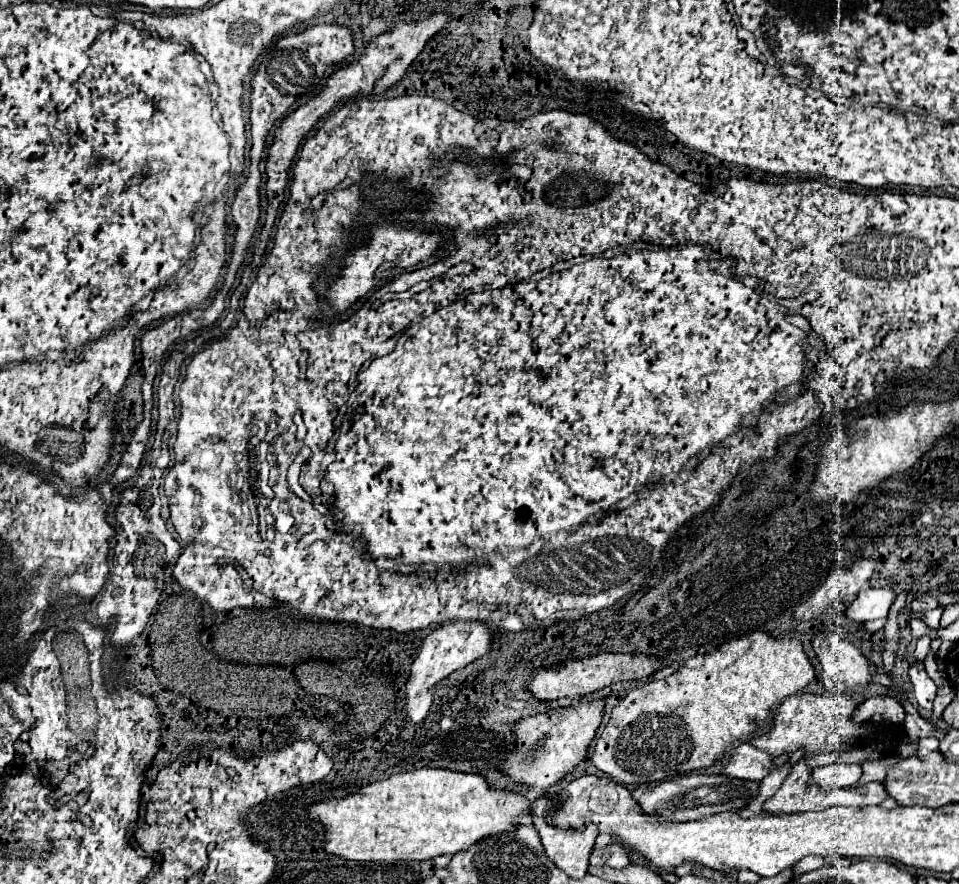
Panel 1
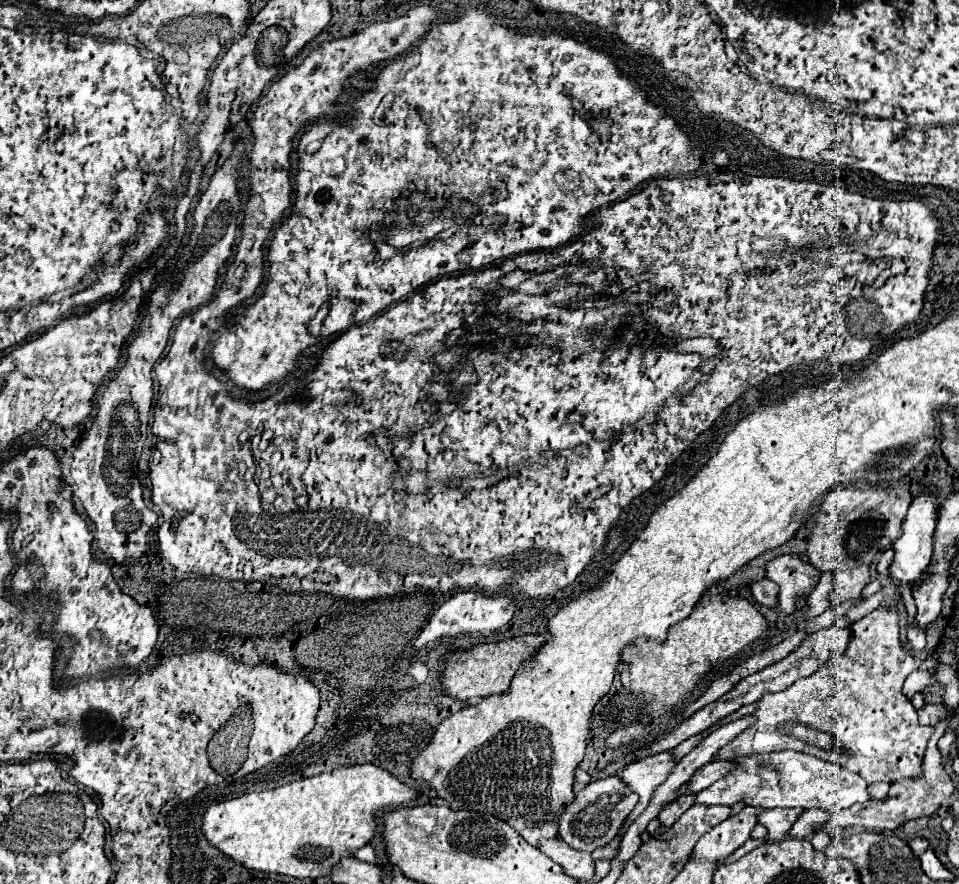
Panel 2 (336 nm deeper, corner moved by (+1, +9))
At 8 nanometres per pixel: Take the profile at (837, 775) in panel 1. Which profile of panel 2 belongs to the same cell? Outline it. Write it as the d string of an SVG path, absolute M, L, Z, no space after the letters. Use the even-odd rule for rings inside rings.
M780 751L780 753L752 755L752 757L738 757L736 765L738 767L732 773L728 773L726 777L716 781L714 785L700 791L696 801L706 803L706 805L730 805L732 807L734 803L744 799L746 805L764 807L764 809L774 809L774 807L802 807L802 809L822 807L822 809L828 809L830 813L838 813L838 811L842 811L842 809L846 809L854 803L864 803L866 799L870 799L868 793L866 793L866 781L860 775L844 769L838 763L830 763L830 761L818 759L818 757L808 755L808 753Z

